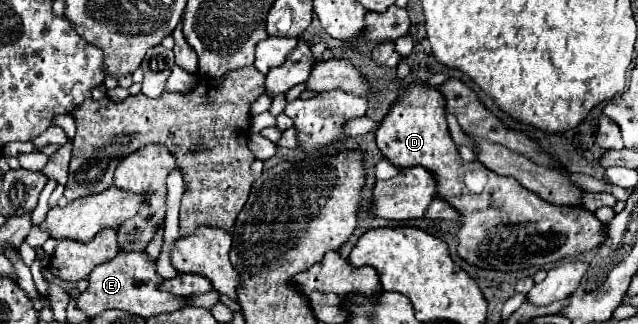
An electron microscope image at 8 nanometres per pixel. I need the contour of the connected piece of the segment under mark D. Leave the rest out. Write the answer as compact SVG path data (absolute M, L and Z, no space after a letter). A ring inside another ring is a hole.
M410 85L402 99L392 105L388 115L382 119L376 131L376 143L382 155L398 169L408 167L424 167L436 179L436 197L444 199L450 207L460 213L460 229L458 229L458 257L466 263L476 265L480 269L496 269L496 271L520 271L530 267L542 267L548 263L556 263L564 257L572 257L584 251L594 249L604 241L604 225L590 213L588 209L564 209L560 205L548 205L544 199L528 193L520 183L510 177L500 177L488 171L480 161L462 163L458 161L458 149L448 133L446 117L444 117L444 97L440 97L438 89L430 85Z

